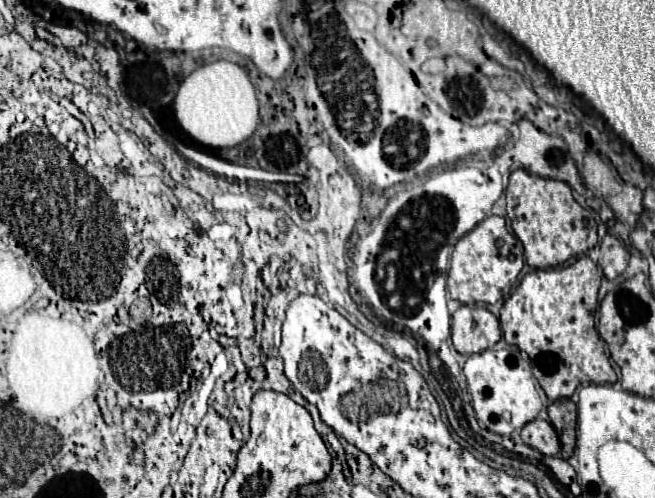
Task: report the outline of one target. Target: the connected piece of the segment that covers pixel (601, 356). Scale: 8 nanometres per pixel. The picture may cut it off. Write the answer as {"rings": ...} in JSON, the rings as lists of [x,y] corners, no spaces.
{"rings":[[[578,257],[574,263],[554,269],[536,269],[522,277],[520,285],[512,291],[512,295],[504,301],[500,309],[500,325],[504,331],[504,339],[510,345],[516,345],[520,351],[526,351],[534,377],[544,389],[550,401],[570,397],[578,385],[584,381],[596,383],[616,383],[616,373],[610,365],[610,359],[604,351],[604,343],[596,331],[596,309],[598,309],[598,287],[600,287],[600,271],[598,265],[590,257]]]}

